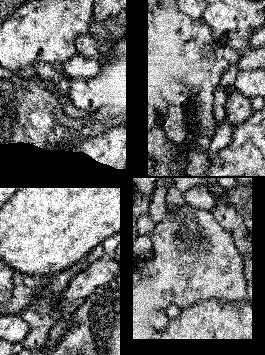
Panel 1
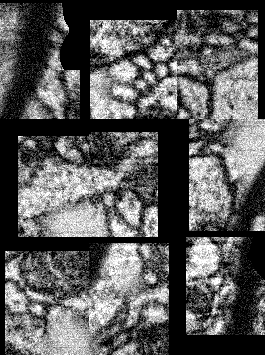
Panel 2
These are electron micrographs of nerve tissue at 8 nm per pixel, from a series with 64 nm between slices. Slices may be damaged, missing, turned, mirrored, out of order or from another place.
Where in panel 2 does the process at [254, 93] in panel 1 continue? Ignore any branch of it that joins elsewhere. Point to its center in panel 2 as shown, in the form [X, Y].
[131, 208]

